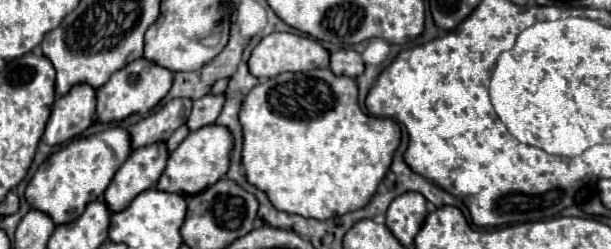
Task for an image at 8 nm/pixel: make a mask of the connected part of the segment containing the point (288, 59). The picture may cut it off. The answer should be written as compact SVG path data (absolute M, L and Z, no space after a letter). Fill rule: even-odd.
M271 33L263 37L249 57L249 71L259 79L269 79L285 71L311 71L317 67L329 67L329 51L315 39L293 33Z

